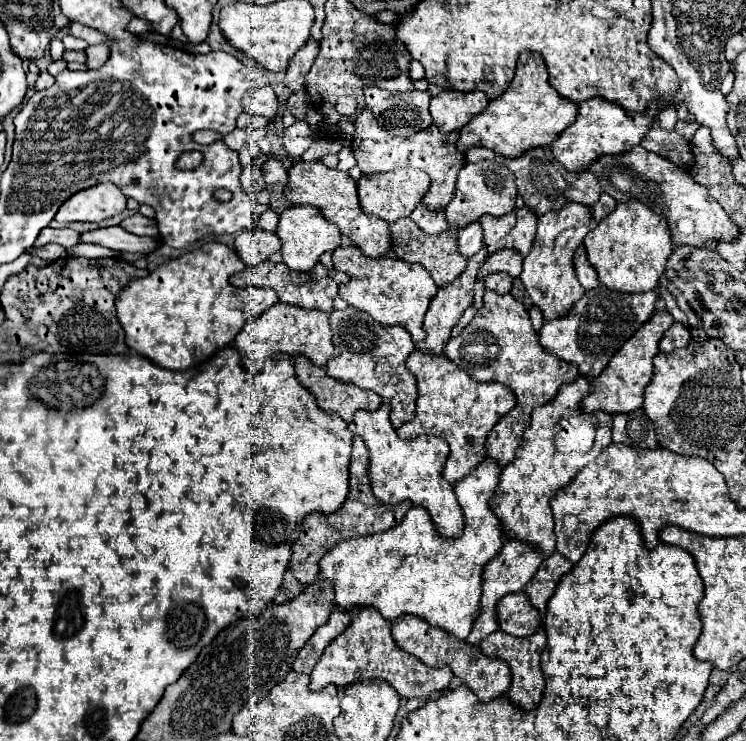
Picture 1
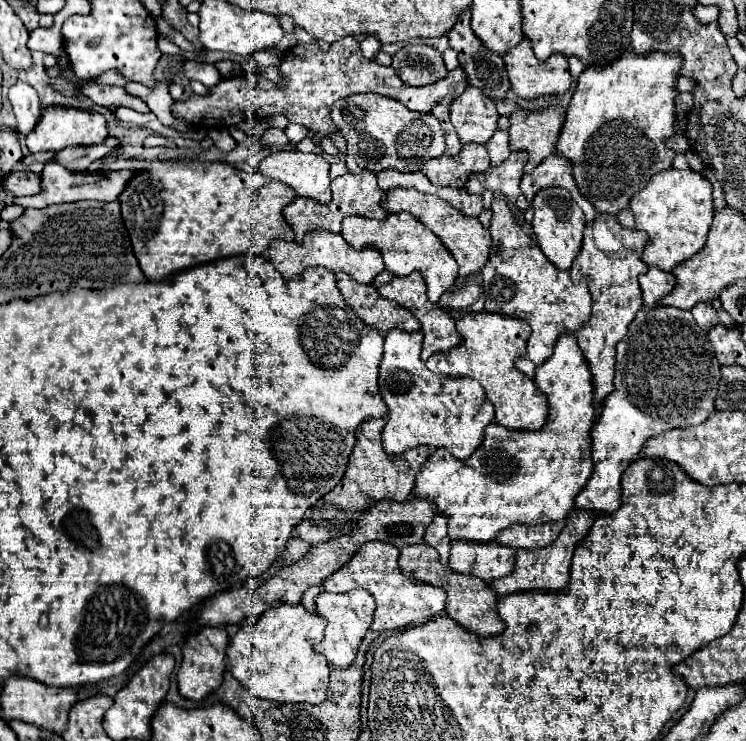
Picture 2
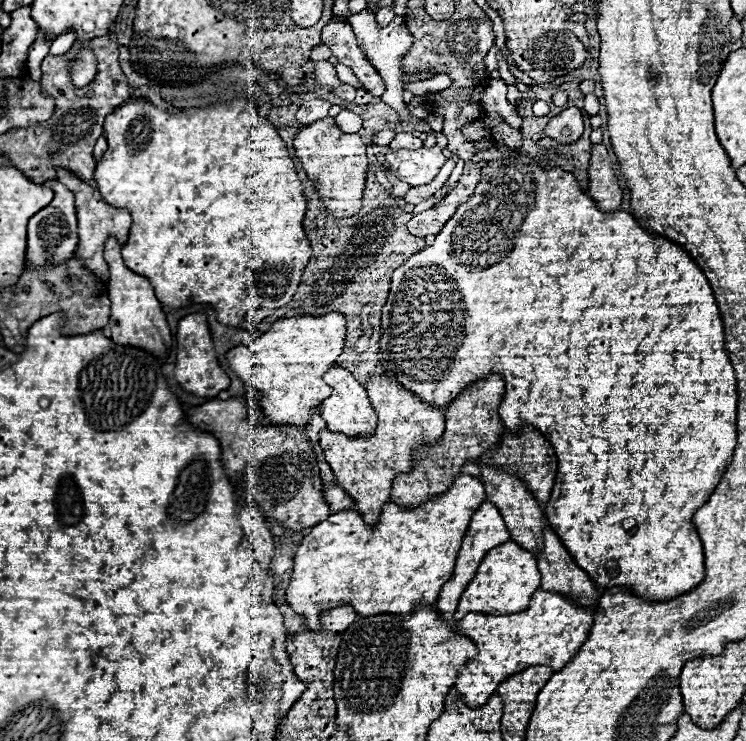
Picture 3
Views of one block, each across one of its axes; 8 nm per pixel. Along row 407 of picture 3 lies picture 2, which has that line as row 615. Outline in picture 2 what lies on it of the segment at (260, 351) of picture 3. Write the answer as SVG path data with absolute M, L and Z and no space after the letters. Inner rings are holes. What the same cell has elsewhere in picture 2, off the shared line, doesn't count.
M282 604L266 610L254 624L241 625L228 646L228 666L234 678L238 678L254 696L274 702L312 702L318 704L326 698L330 666L328 660L314 652L314 644L324 638L326 622L320 614L310 614L302 604Z

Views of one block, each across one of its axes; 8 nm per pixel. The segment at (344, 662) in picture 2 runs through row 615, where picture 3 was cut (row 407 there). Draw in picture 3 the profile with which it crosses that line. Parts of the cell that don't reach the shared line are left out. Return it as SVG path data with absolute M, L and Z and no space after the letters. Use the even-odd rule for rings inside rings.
M332 366L328 368L328 372L322 376L322 380L334 388L332 396L326 398L320 404L320 414L328 426L328 430L332 432L342 432L346 436L368 436L372 430L376 430L376 412L368 400L366 388L346 370L340 366Z

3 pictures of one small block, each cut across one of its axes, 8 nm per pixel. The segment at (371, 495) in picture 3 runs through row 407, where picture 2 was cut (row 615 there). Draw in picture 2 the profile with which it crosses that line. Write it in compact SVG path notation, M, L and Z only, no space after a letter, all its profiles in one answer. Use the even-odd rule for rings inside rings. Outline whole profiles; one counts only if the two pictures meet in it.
M368 542L362 550L358 550L348 564L344 564L340 570L330 574L328 580L324 580L322 590L326 592L348 592L352 588L366 588L374 600L376 600L376 610L374 610L374 620L372 620L372 630L382 632L382 630L398 630L406 626L414 626L420 622L426 622L428 618L442 614L444 610L444 588L432 586L426 582L420 582L416 578L408 578L402 574L398 566L398 554L400 550L392 544L386 542Z

